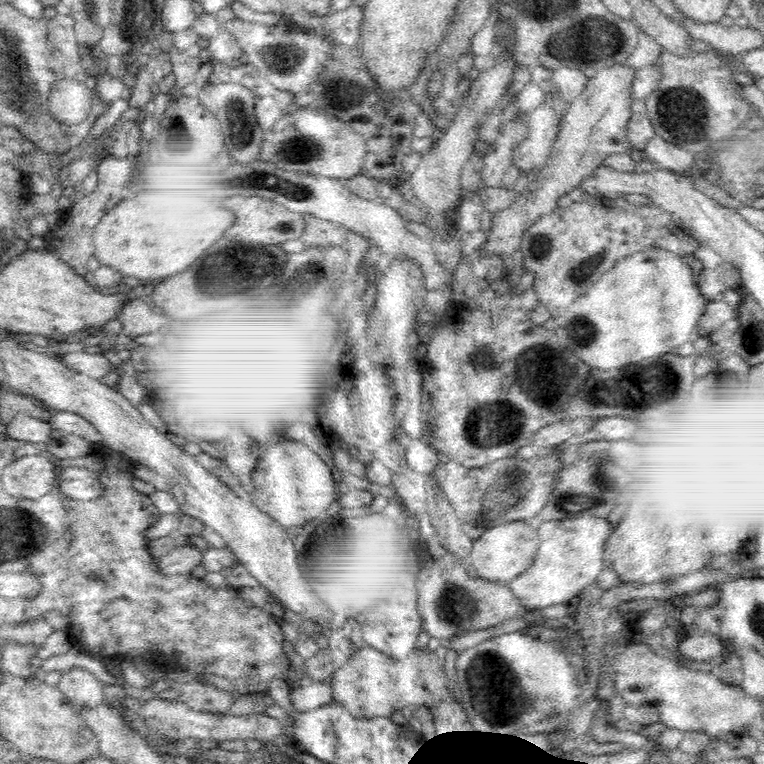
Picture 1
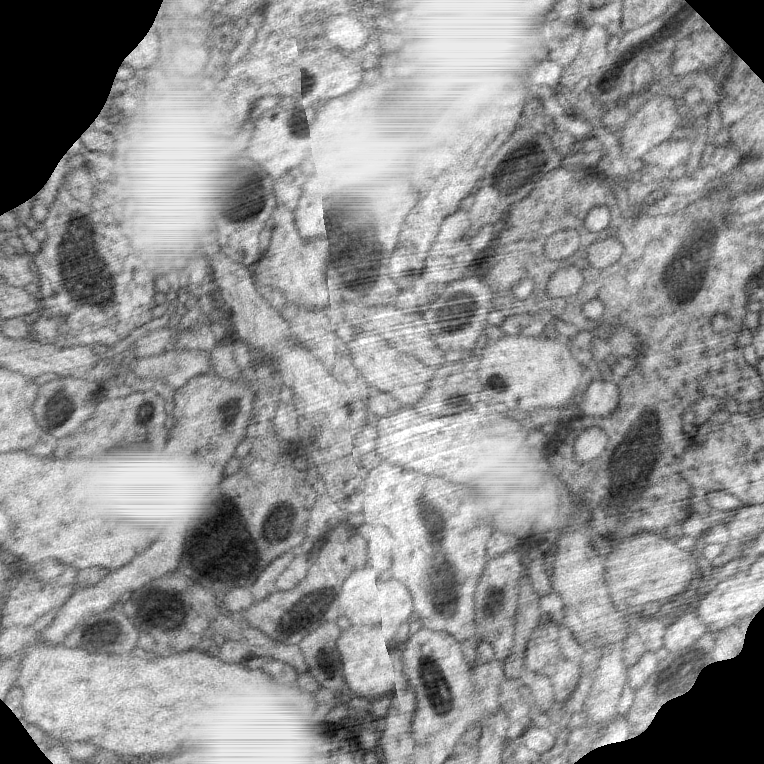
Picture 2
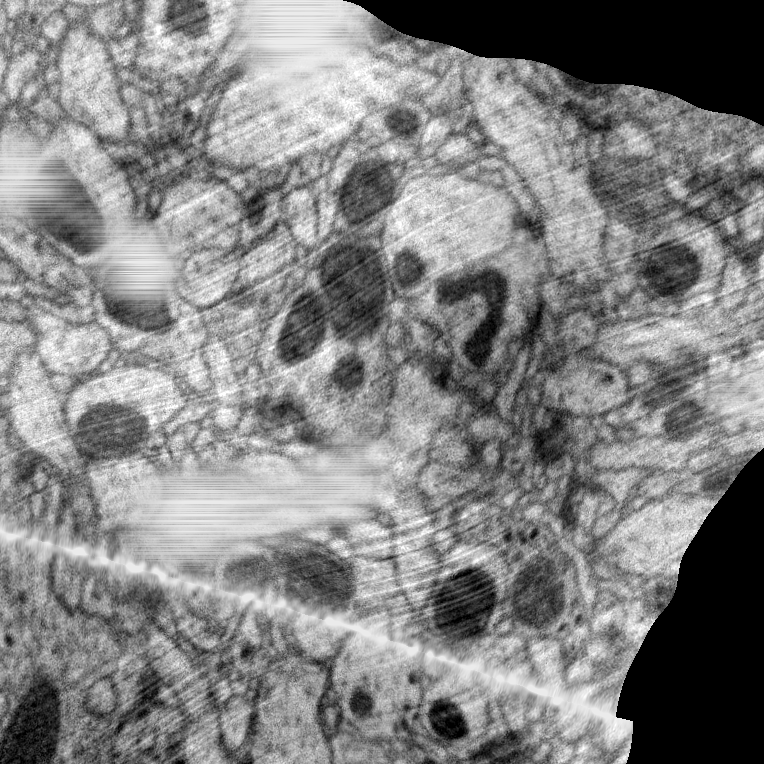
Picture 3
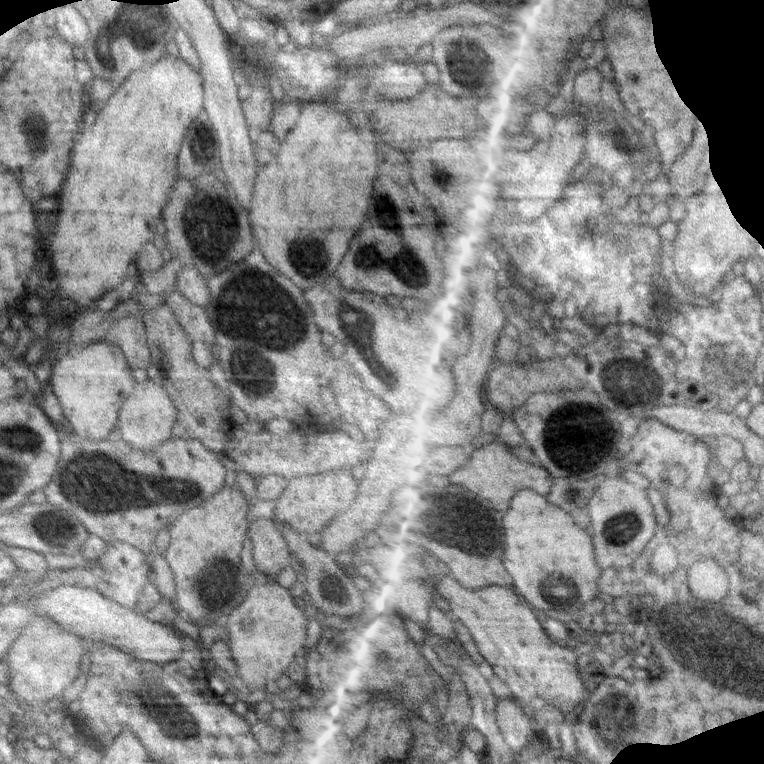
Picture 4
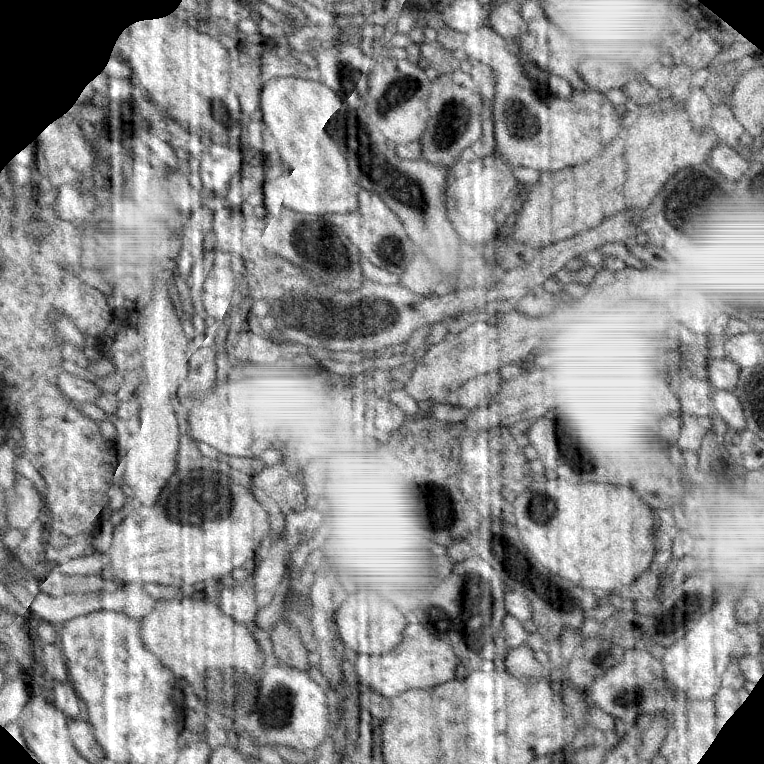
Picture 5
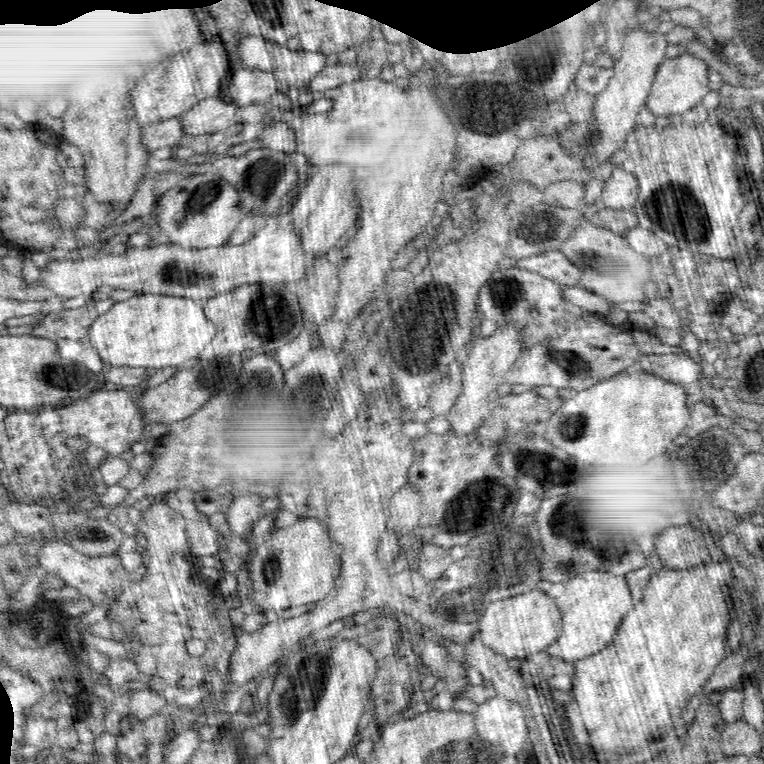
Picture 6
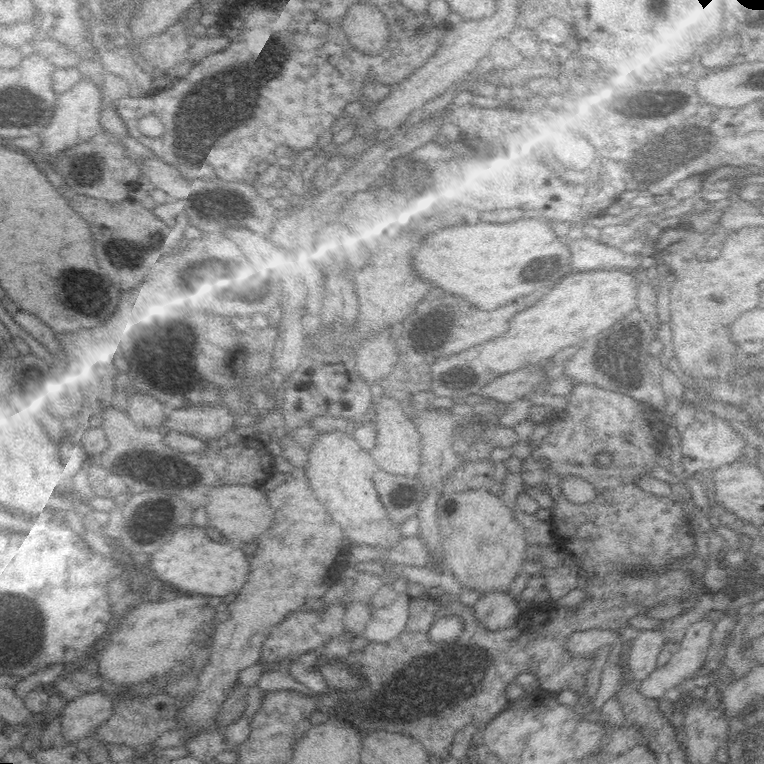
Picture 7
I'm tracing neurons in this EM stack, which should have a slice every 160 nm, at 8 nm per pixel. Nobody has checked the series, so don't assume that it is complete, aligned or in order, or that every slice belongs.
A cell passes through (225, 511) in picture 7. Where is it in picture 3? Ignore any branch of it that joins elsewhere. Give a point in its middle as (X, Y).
(205, 278)

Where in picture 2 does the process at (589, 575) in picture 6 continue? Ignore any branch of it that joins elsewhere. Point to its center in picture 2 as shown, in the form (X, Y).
(373, 662)

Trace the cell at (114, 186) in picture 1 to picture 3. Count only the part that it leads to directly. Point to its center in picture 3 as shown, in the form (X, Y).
(346, 750)

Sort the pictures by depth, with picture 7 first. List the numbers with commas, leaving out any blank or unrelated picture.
7, 2, 4, 3, 1, 5, 6

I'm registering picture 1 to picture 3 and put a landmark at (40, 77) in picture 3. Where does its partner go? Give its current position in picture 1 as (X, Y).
(643, 728)

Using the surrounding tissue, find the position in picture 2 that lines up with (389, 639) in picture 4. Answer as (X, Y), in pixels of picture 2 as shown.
(512, 244)

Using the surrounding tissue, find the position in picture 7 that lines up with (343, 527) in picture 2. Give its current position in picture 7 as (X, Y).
(275, 457)

